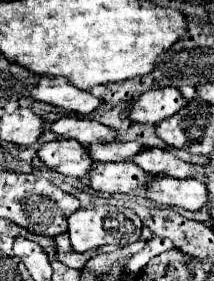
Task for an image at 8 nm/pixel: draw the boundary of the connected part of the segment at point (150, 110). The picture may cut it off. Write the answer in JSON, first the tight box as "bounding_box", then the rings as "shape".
{"bounding_box":[124,88,186,124],"shape":[[[158,88],[148,90],[138,100],[124,110],[126,118],[138,124],[158,124],[170,116],[174,116],[180,108],[186,106],[180,90],[176,88]]]}

